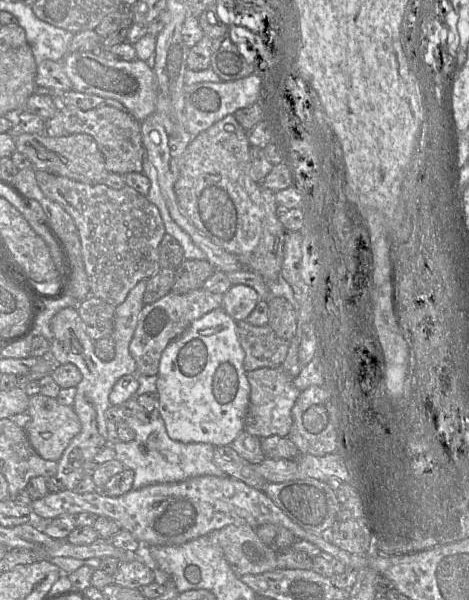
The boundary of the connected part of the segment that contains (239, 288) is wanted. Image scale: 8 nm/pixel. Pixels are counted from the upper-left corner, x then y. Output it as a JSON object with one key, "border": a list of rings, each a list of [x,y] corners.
{"border":[[[237,284],[224,294],[222,309],[236,322],[246,321],[261,300],[253,288]]]}

